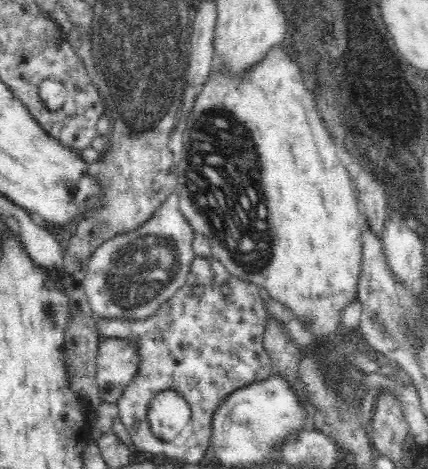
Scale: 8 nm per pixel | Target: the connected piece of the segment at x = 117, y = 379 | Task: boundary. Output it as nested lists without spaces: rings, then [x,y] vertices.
[[[139,336],[102,339],[97,354],[97,381],[103,402],[116,403],[142,368]]]

